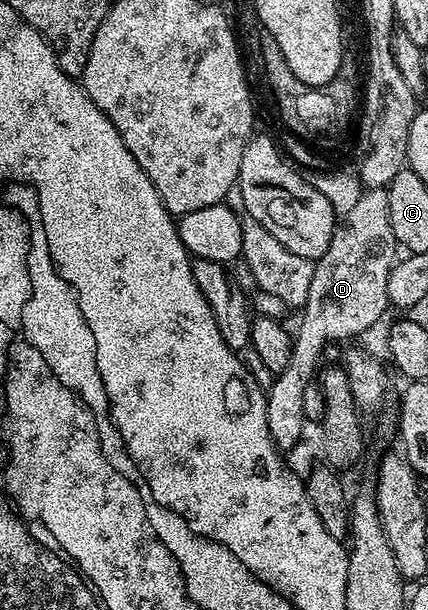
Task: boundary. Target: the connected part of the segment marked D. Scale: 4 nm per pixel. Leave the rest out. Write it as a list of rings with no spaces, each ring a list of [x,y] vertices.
[[[369,189],[361,192],[357,205],[346,214],[342,220],[337,224],[336,229],[332,232],[330,239],[330,247],[326,247],[326,251],[315,262],[316,270],[314,271],[314,279],[310,279],[310,295],[306,295],[306,303],[302,306],[302,313],[304,313],[304,326],[300,330],[295,330],[294,340],[292,342],[292,358],[290,359],[290,367],[286,367],[286,371],[275,374],[271,378],[272,386],[269,384],[266,389],[266,396],[268,402],[266,403],[266,423],[270,427],[270,439],[276,444],[277,450],[285,451],[284,449],[292,449],[300,441],[300,436],[304,433],[306,422],[304,419],[304,412],[302,411],[302,395],[306,391],[306,387],[313,384],[317,380],[318,370],[321,368],[322,354],[329,347],[335,346],[336,341],[348,341],[351,337],[356,337],[359,333],[364,333],[367,329],[372,328],[376,321],[383,315],[384,311],[390,307],[388,300],[388,283],[389,275],[392,274],[392,268],[398,259],[398,246],[394,239],[394,231],[391,230],[390,224],[390,209],[388,192],[385,189]]]

